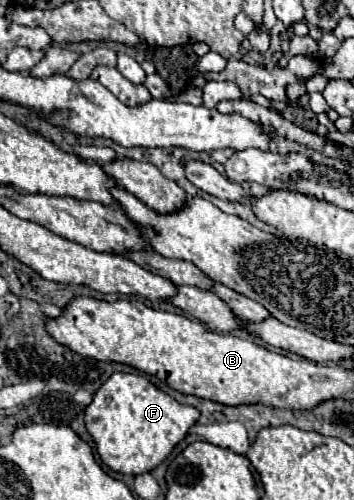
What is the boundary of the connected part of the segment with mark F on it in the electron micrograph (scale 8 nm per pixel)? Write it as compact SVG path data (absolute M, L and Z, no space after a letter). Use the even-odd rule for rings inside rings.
M117 372L95 392L93 402L85 410L85 426L95 440L101 460L111 470L137 476L157 468L189 434L199 416L197 408L179 404L145 376Z

